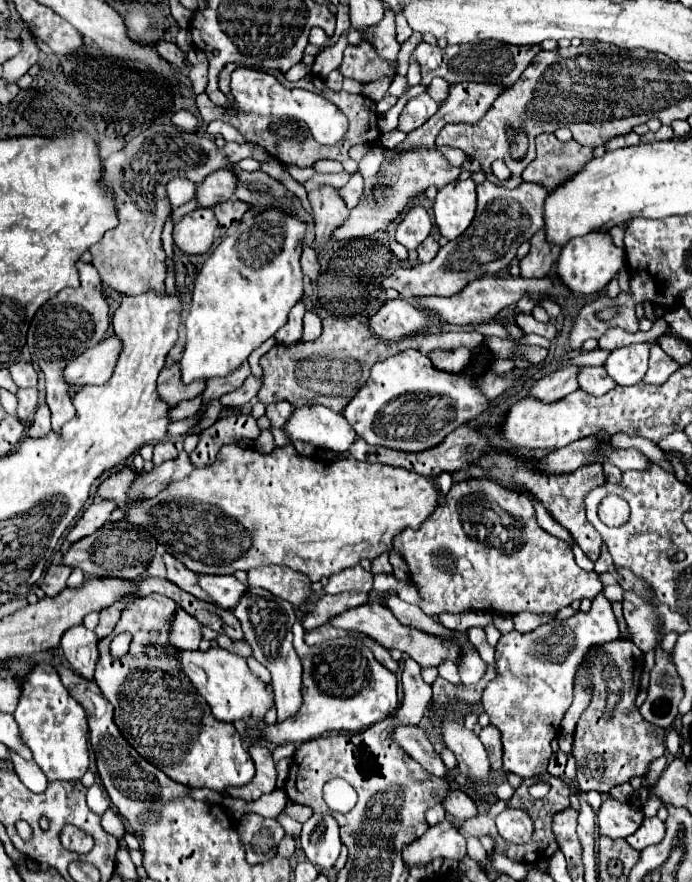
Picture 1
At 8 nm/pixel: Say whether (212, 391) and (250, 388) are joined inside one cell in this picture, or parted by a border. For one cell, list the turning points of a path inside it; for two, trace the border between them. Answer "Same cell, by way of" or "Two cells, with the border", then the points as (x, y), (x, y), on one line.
Two cells, with the border (219, 400), (223, 395), (238, 389), (251, 374)

